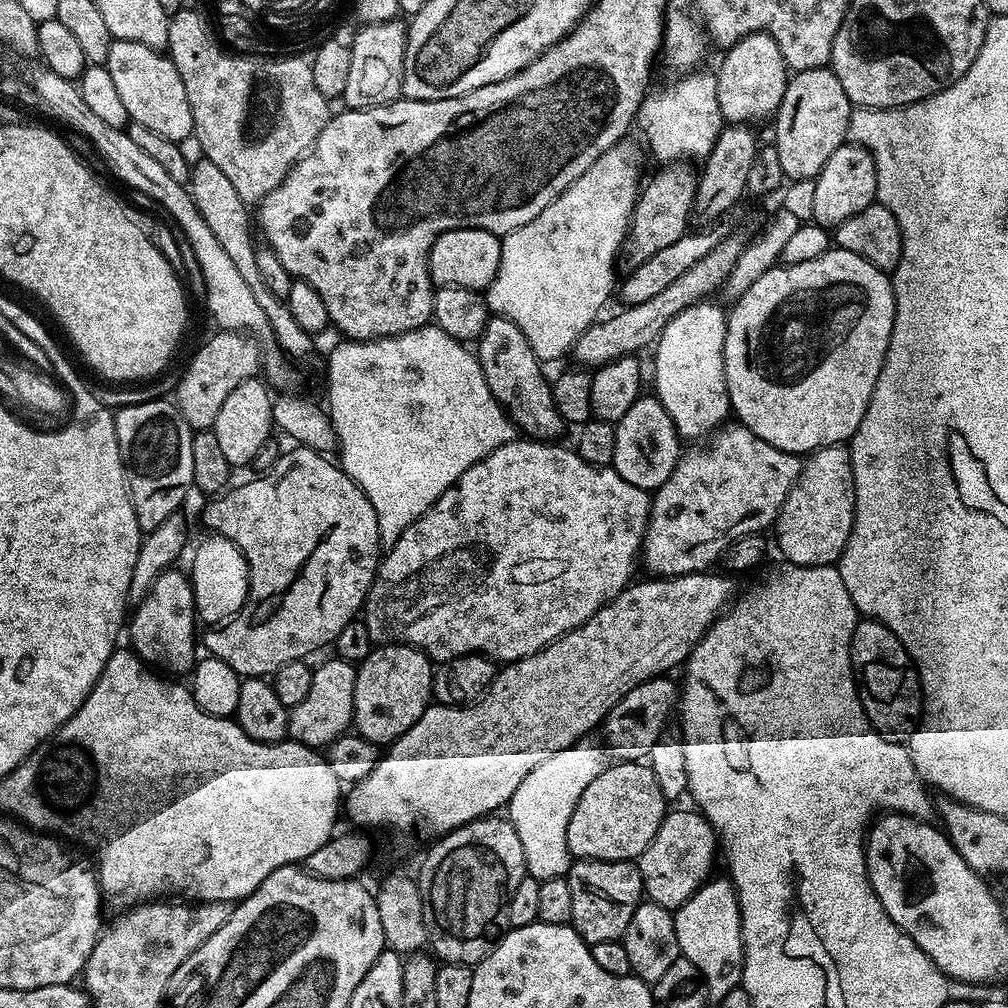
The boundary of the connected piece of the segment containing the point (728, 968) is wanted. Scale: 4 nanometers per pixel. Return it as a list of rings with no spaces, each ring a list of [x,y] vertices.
[[[709,879],[681,908],[674,912],[674,934],[683,959],[704,979],[709,1001],[722,1001],[744,979],[744,939],[740,903],[731,879]]]

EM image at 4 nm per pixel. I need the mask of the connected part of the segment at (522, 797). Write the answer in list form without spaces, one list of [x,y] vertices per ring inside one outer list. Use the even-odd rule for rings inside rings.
[[[577,742],[556,751],[526,774],[507,806],[506,814],[522,844],[525,873],[536,880],[565,877],[572,865],[566,846],[566,827],[582,791],[608,766],[607,753],[601,746]]]

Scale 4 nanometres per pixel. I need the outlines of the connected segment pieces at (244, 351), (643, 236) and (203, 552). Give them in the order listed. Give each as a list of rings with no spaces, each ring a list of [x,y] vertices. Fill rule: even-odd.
[[[216,330],[213,333],[193,354],[174,395],[184,421],[193,430],[211,429],[218,418],[218,410],[222,410],[222,402],[226,402],[226,394],[243,380],[259,377],[262,372],[262,348],[251,335],[243,331]]]
[[[673,162],[661,167],[661,172],[652,181],[643,185],[632,211],[632,220],[628,224],[628,234],[624,238],[624,246],[620,249],[619,263],[631,270],[642,266],[646,258],[654,258],[658,250],[666,250],[666,246],[674,246],[678,238],[689,231],[688,215],[693,215],[696,202],[697,173],[687,168],[687,163]]]
[[[219,534],[209,535],[202,541],[192,560],[192,593],[195,598],[196,613],[201,623],[216,626],[226,622],[240,612],[248,596],[248,562],[232,540]]]

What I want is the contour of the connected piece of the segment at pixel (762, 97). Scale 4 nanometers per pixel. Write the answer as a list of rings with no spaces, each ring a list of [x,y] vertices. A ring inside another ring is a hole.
[[[755,32],[746,38],[742,38],[737,44],[727,49],[720,60],[720,69],[715,69],[717,80],[718,105],[721,114],[724,115],[728,124],[747,124],[756,126],[759,120],[771,121],[780,108],[782,98],[786,94],[786,86],[790,79],[788,63],[782,58],[782,50],[778,50],[778,42],[769,32]]]

